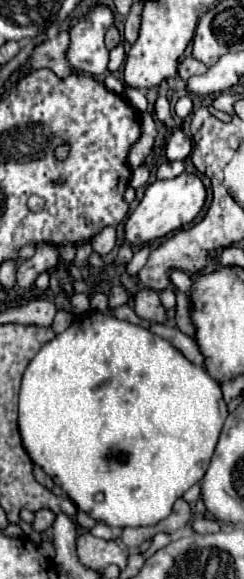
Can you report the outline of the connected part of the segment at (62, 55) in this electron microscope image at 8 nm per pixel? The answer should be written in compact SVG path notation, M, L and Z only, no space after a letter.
M59 32L53 38L41 42L35 48L29 64L21 68L19 76L23 78L37 68L51 68L59 78L67 78L69 74L75 72L75 68L67 60L67 48L69 48L69 32Z

